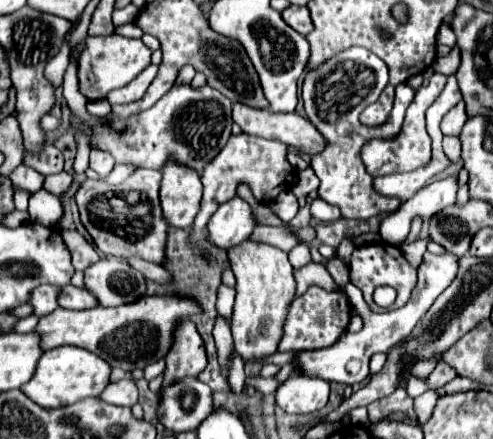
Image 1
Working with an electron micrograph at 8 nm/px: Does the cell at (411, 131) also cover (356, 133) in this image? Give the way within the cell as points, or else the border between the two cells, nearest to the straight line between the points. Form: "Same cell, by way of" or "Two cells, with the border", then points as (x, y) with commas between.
Two cells, with the border (368, 173), (361, 157), (364, 144), (373, 139), (393, 140), (396, 138), (402, 131), (407, 109), (414, 99), (415, 92)

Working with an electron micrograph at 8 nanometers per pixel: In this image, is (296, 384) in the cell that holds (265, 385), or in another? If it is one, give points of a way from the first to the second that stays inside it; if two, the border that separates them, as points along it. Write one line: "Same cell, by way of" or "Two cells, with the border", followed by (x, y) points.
Two cells, with the border (275, 394), (276, 390), (281, 386), (281, 383)

